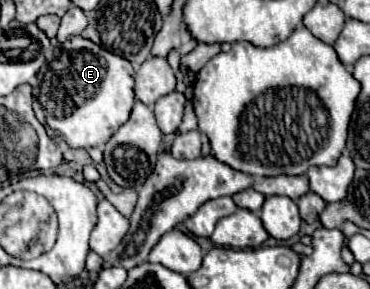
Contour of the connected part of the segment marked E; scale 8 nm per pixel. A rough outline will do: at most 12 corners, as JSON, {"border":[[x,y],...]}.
{"border":[[71,36],[43,72],[37,116],[71,148],[129,120],[129,60]]}

